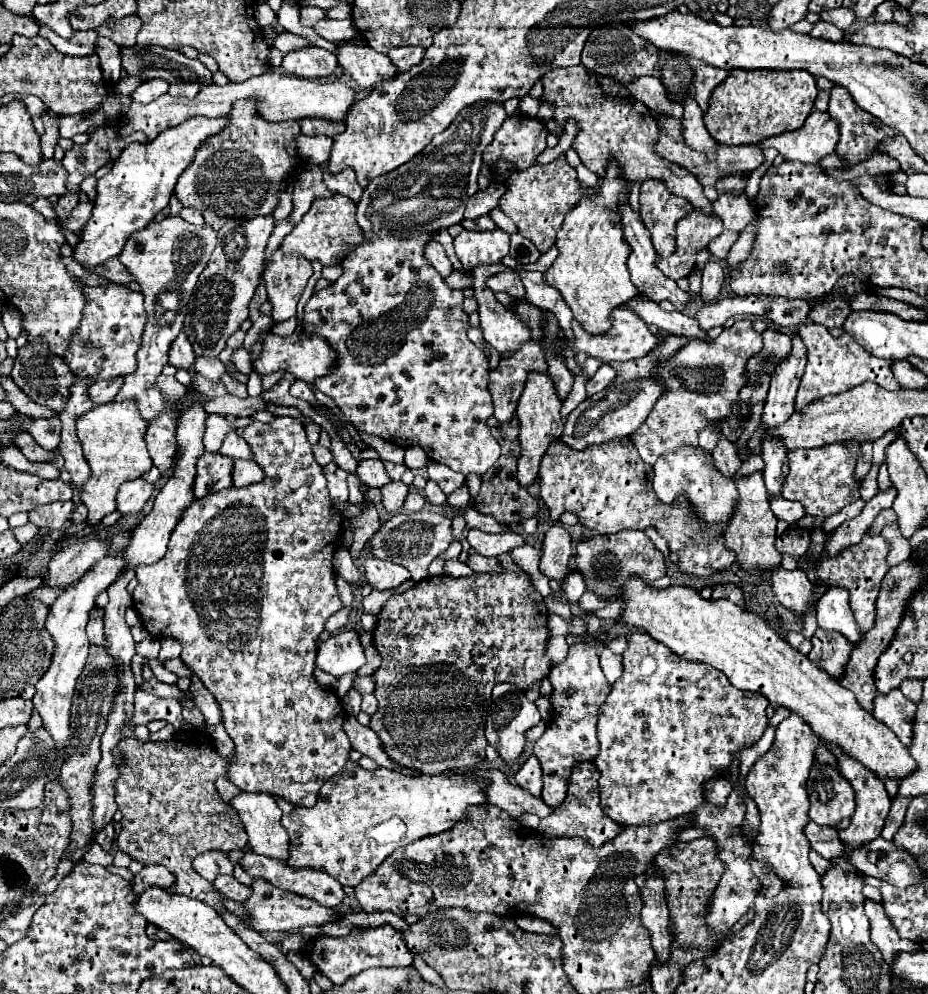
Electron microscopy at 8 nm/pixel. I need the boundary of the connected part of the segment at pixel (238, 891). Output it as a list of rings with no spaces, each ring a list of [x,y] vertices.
[[[220,875],[220,877],[216,877],[214,885],[216,885],[216,891],[218,891],[224,899],[232,899],[232,901],[236,901],[236,903],[244,903],[244,901],[248,901],[248,897],[252,895],[252,891],[250,891],[248,887],[240,885],[238,879],[236,879],[236,877],[230,877],[230,875]]]

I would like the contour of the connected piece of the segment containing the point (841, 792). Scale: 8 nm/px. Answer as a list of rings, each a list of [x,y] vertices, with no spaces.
[[[812,767],[808,779],[810,819],[822,827],[836,827],[856,811],[852,785],[830,767]]]

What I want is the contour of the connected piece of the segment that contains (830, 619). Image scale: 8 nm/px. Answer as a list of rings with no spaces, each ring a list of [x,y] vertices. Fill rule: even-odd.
[[[828,589],[816,607],[816,617],[818,617],[818,627],[828,629],[828,631],[838,631],[842,633],[852,645],[860,643],[864,633],[860,631],[852,609],[848,605],[848,593],[838,591],[838,589]]]

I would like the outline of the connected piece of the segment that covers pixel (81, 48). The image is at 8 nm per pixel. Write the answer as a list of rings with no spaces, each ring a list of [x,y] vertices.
[[[40,25],[40,35],[46,37],[56,49],[60,49],[60,53],[68,53],[72,57],[92,55],[94,53],[94,43],[98,39],[96,31],[76,31],[70,39],[62,39],[54,31],[46,29],[44,25]]]

